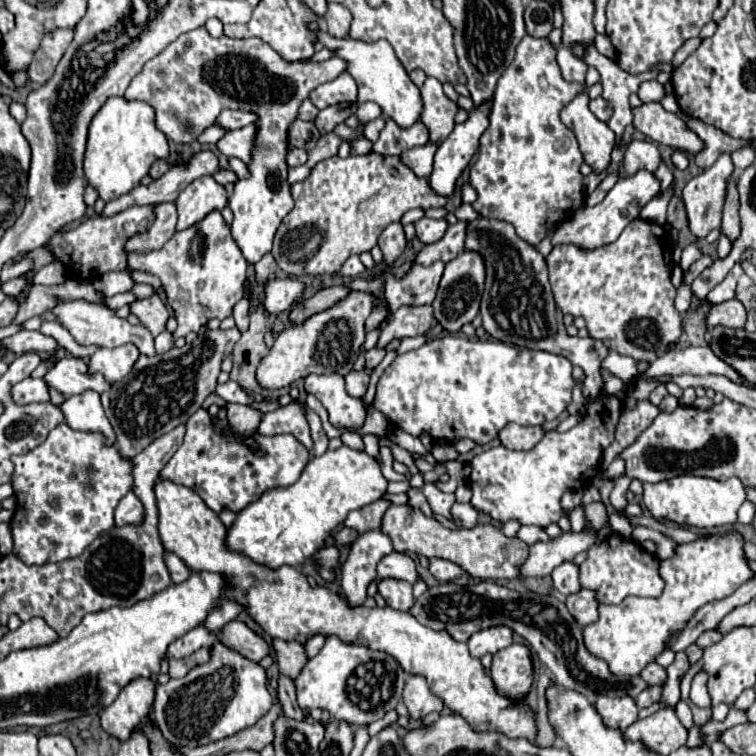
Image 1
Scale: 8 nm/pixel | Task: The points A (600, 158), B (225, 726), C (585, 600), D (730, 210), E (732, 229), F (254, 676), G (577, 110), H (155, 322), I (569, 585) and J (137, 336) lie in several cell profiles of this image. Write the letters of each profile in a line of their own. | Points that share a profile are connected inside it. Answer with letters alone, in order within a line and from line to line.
A G
B F
C
D E
H
I
J

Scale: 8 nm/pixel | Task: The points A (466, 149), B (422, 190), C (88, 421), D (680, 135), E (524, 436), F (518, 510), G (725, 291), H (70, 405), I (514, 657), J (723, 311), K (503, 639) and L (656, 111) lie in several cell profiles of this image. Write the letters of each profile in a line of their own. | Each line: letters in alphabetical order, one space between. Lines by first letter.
A
B
C H
D L
E
F
G
I
J
K

